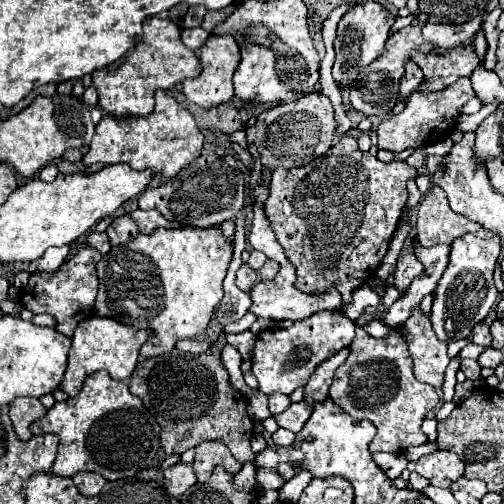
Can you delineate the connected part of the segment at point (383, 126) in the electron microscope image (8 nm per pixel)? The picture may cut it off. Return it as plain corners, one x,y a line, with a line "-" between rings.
458,78
454,84
450,84
448,88
440,90
440,92
414,90
406,102
406,108
400,114
388,116
378,124
378,128
376,128
378,148
390,150
390,152
402,152
406,148
422,148
430,142
448,138
458,122
458,116
462,114
462,106
470,98
474,98
474,90
472,90
468,78

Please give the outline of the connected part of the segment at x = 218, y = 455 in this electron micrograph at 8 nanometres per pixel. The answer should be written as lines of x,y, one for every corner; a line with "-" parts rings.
200,442
196,446
196,458
192,466
196,472
198,484
204,484
206,480
210,480
216,466
224,466
224,470
230,474
236,474
242,468
242,464
236,462
230,450
224,448
224,444
220,442

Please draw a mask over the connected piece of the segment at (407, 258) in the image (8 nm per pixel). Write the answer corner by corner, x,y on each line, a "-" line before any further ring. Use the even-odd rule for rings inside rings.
406,252
406,254
398,256
396,272
394,272
394,280
396,280
394,286
396,286
400,292
404,292
404,290
410,286
410,282
412,282
416,276
422,274
422,270
424,270
424,266
416,260
416,256
414,256
412,252

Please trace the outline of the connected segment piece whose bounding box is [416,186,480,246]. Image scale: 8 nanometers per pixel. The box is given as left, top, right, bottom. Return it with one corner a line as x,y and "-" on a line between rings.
432,186
420,202
418,208
418,234
422,246
450,244
454,238
464,236
466,232
476,232
480,226
468,220
462,214
456,214
446,200
446,194
440,186

